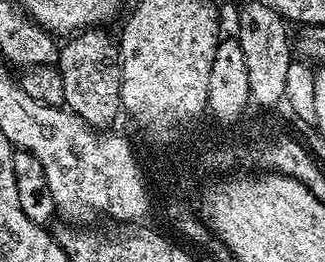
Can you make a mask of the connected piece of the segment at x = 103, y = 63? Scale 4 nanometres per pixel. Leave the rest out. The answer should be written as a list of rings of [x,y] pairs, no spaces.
[[[102,29],[81,30],[59,48],[57,70],[64,82],[65,108],[80,115],[90,126],[109,128],[121,114],[122,69],[117,46]]]

